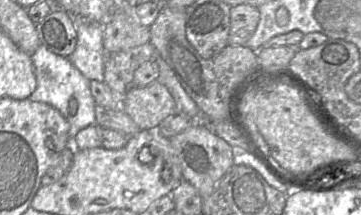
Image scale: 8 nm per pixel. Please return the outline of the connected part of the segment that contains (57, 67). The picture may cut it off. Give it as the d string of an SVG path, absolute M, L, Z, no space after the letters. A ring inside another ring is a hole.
M42 44L31 58L37 86L28 98L32 101L49 104L63 115L69 123L69 144L71 144L71 140L81 129L96 124L96 104L91 94L90 80L68 58L49 51Z

